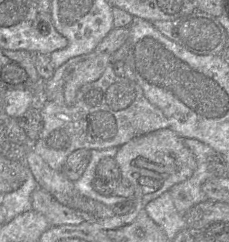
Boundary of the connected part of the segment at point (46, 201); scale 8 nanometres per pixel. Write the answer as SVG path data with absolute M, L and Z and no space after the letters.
M41 187L32 192L31 201L32 210L43 214L51 226L78 225L85 221L97 220L89 213L61 204Z

